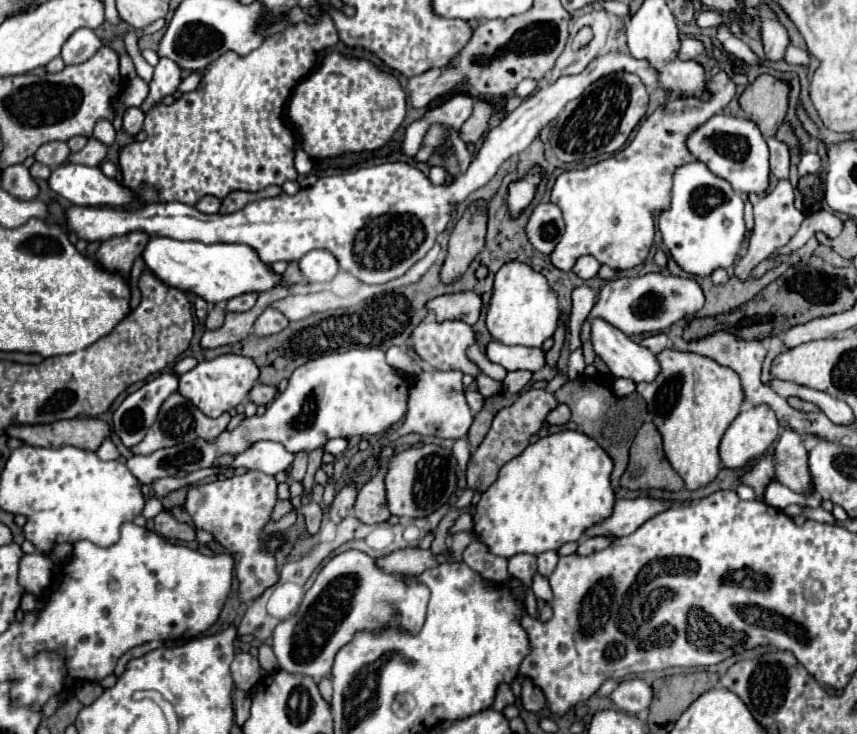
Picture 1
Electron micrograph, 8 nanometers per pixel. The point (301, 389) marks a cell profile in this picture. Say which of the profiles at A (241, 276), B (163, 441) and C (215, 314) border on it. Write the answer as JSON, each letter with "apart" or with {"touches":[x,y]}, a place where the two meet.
{"A":"apart","B":{"touches":[179,444]},"C":"apart"}

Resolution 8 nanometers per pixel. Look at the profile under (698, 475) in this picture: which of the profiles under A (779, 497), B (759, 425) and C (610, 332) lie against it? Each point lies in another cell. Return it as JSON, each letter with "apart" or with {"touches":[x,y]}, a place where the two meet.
{"A":"apart","B":{"touches":[724,434]},"C":{"touches":[656,375]}}

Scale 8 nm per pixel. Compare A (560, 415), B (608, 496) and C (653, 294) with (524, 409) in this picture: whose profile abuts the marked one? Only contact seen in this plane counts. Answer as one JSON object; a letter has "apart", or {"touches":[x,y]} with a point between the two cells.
{"A":{"touches":[548,413]},"B":{"touches":[504,464]},"C":"apart"}

